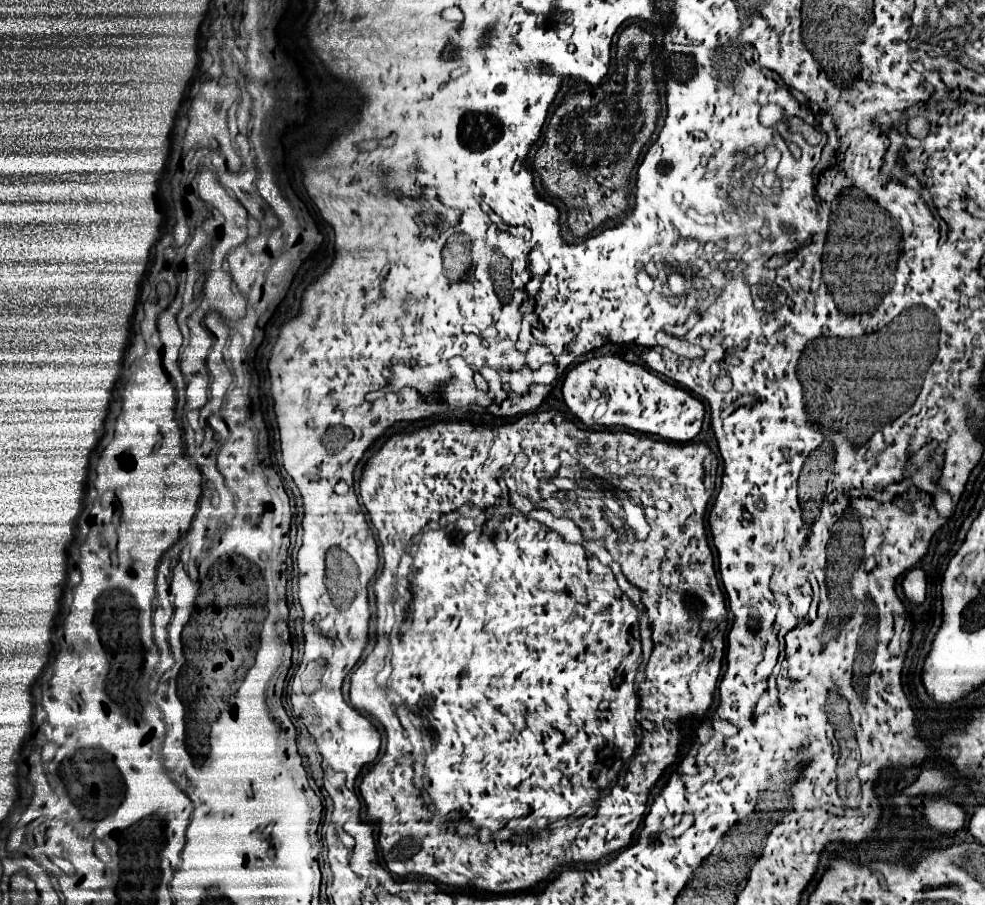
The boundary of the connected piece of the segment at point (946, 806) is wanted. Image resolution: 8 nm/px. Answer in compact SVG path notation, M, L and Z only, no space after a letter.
M926 801L926 821L942 833L956 833L964 827L964 811L950 801Z

